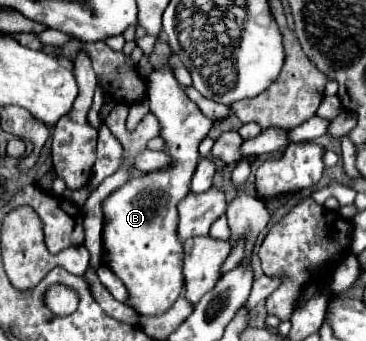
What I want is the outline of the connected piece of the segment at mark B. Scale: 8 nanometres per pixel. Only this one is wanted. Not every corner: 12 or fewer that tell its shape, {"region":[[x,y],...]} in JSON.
{"region":[[148,76],[170,166],[102,202],[102,266],[160,316],[184,290],[178,202],[212,120]]}

